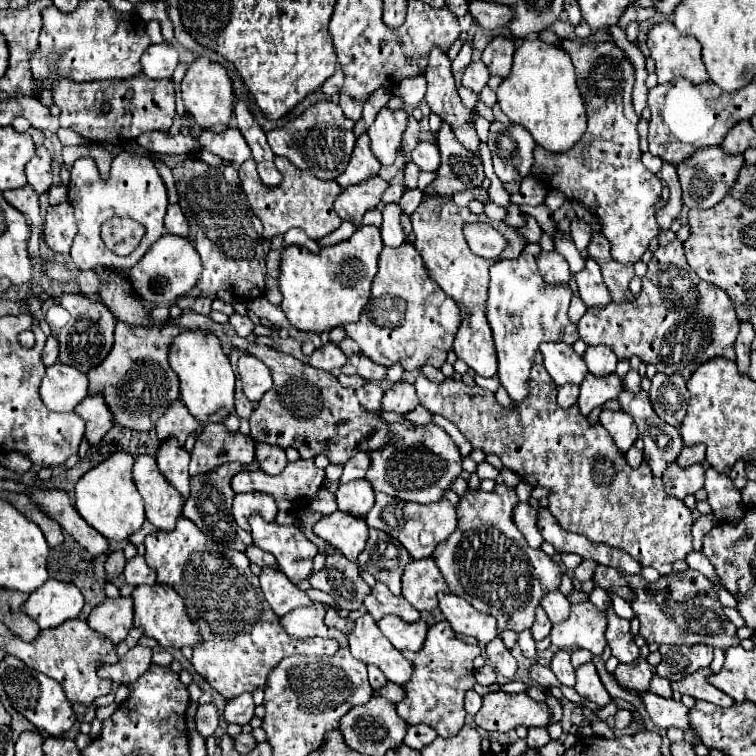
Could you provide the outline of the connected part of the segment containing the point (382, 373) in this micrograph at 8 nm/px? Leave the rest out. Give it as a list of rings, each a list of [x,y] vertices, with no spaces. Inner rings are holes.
[[[361,356],[361,362],[359,362],[359,370],[357,370],[357,374],[363,376],[367,382],[369,382],[369,380],[379,382],[379,380],[383,380],[383,378],[387,376],[387,368],[381,366],[381,364],[377,364],[377,362],[373,362],[373,360],[367,358],[367,356]]]

